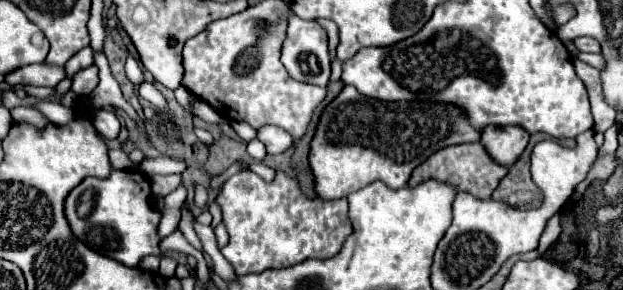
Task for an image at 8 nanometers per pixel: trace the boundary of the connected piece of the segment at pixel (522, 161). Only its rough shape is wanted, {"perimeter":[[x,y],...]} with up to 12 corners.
{"perimeter":[[530,138],[518,162],[500,180],[492,200],[512,208],[538,208],[540,190],[530,178]]}

